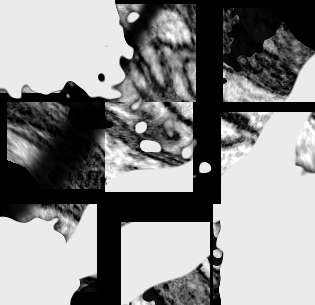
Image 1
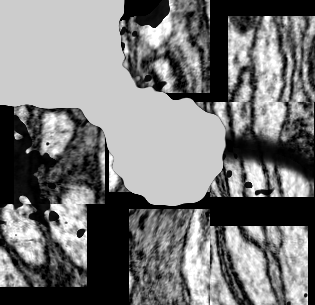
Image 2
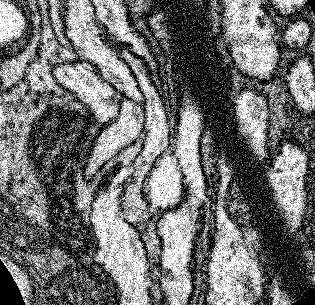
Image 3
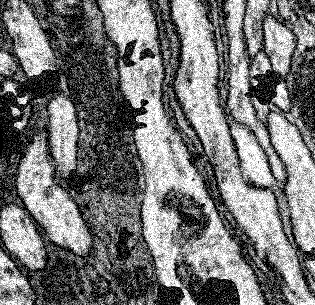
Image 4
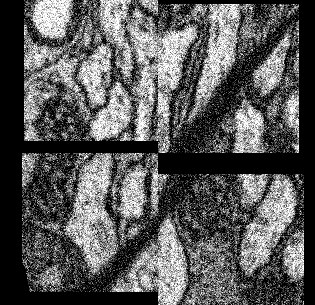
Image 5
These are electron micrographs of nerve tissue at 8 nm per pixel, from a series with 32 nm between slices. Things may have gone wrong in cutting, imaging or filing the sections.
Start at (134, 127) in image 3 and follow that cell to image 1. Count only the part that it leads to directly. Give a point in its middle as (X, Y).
(173, 27)

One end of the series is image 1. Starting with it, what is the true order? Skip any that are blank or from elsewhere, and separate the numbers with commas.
1, 5, 4, 2, 3

